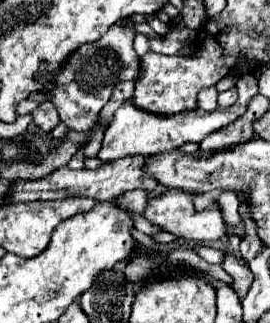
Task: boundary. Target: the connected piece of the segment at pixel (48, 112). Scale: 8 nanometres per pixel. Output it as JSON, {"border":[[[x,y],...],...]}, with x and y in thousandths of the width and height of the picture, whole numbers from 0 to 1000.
{"border":[[[163,307],[126,344],[119,344],[119,375],[170,412],[185,412],[207,387],[215,387],[215,350],[200,337],[200,325],[185,325],[178,307]]]}

